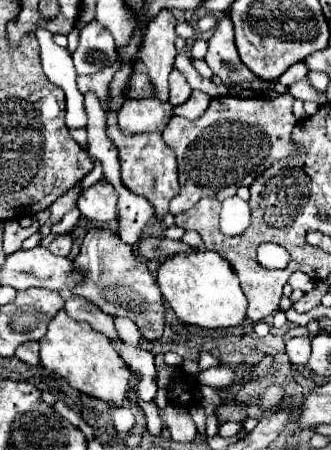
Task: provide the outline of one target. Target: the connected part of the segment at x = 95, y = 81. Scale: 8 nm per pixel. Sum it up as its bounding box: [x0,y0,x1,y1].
[77,62,123,104]

